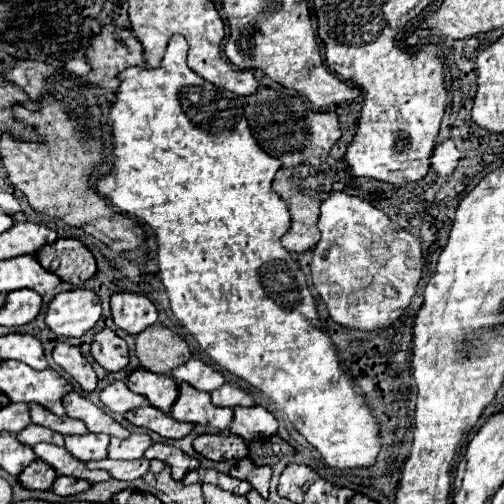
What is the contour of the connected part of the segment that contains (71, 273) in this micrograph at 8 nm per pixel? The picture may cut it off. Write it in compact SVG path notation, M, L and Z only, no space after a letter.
M58 238L54 244L36 252L38 262L68 284L84 284L96 276L92 252L74 238Z

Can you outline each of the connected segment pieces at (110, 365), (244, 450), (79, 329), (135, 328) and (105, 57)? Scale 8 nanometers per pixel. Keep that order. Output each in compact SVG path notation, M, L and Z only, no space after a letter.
M104 328L94 336L92 356L104 370L110 370L110 372L118 372L128 366L128 346L110 328Z
M202 434L194 440L194 450L208 460L240 460L248 456L248 446L234 434Z
M92 290L58 292L46 312L48 328L64 338L84 336L102 314L98 296Z
M112 294L110 308L114 324L132 336L140 334L146 326L154 326L158 320L156 306L142 294Z
M114 24L102 26L100 34L90 38L86 60L90 64L88 80L110 92L118 88L118 72L130 66L144 66L142 44L136 40L132 30Z

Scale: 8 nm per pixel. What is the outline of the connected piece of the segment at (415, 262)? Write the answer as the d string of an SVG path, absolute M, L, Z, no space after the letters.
M334 192L328 200L320 204L318 230L320 240L314 246L312 256L312 284L326 302L332 320L348 328L376 332L392 326L392 322L402 316L404 308L410 306L416 284L422 276L424 260L420 242L406 230L396 228L396 224L390 222L390 218L382 210L374 208L370 202L348 196L344 192Z

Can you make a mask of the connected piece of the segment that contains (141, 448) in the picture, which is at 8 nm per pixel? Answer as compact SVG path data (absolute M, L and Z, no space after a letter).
M130 434L126 440L110 438L108 458L114 460L136 460L142 458L144 452L152 446L152 438L148 434Z

